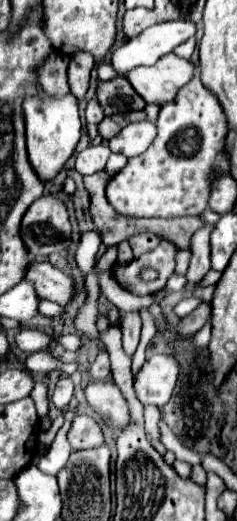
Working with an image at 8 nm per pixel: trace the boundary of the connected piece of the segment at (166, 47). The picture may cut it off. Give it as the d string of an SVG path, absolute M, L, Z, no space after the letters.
M168 21L152 25L114 51L112 67L126 75L134 67L154 65L162 55L194 37L196 29L198 25L188 21Z

